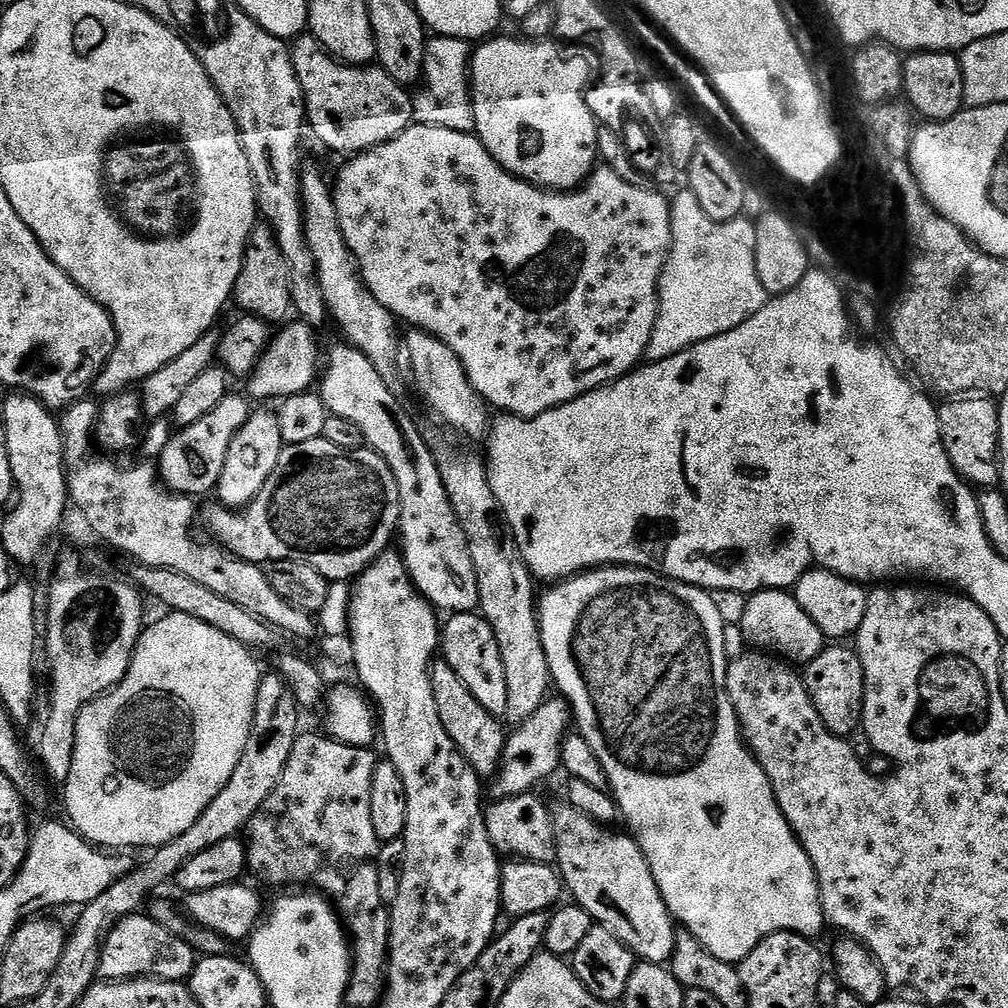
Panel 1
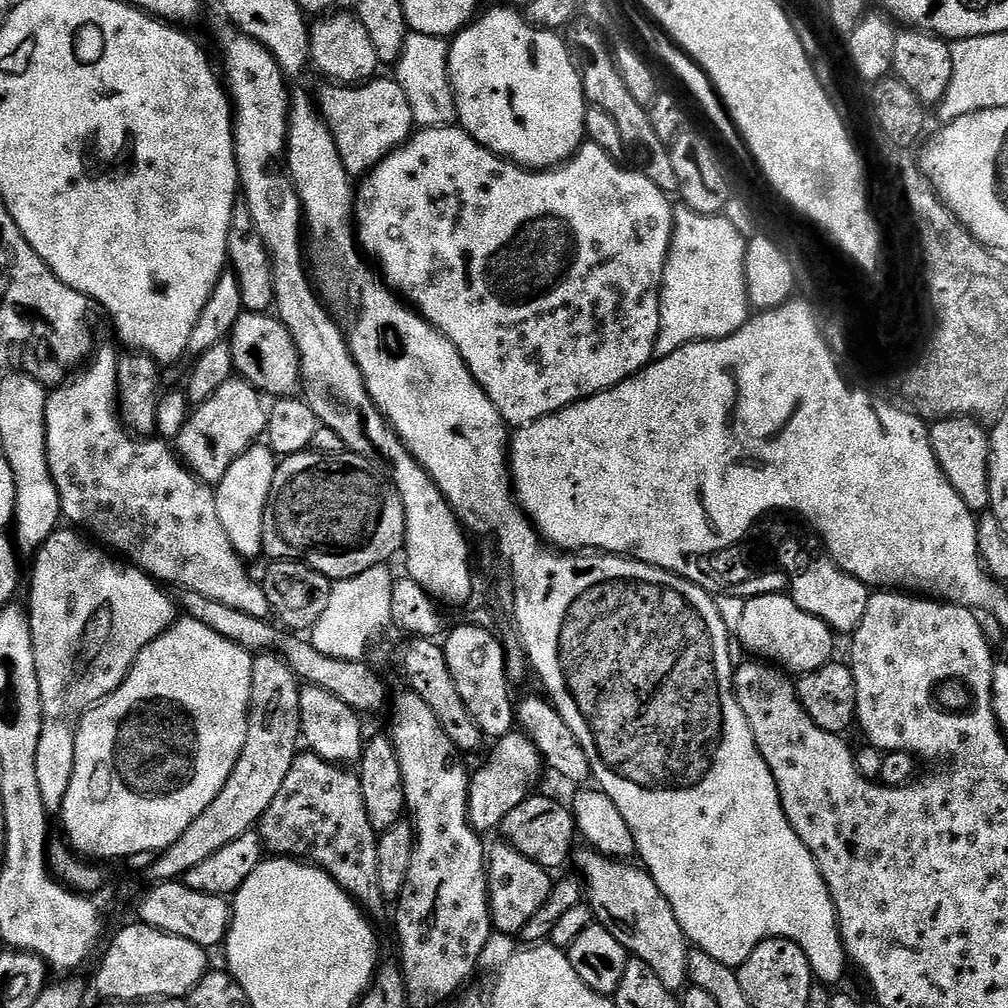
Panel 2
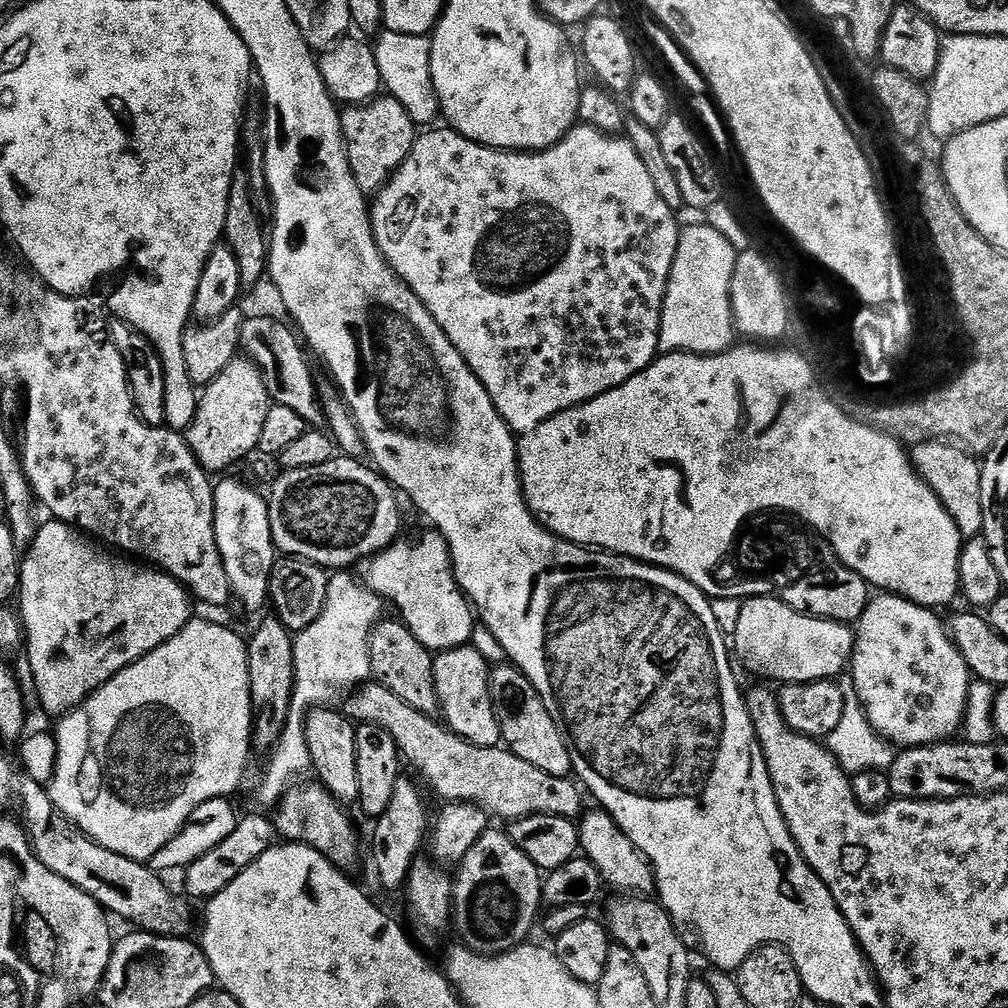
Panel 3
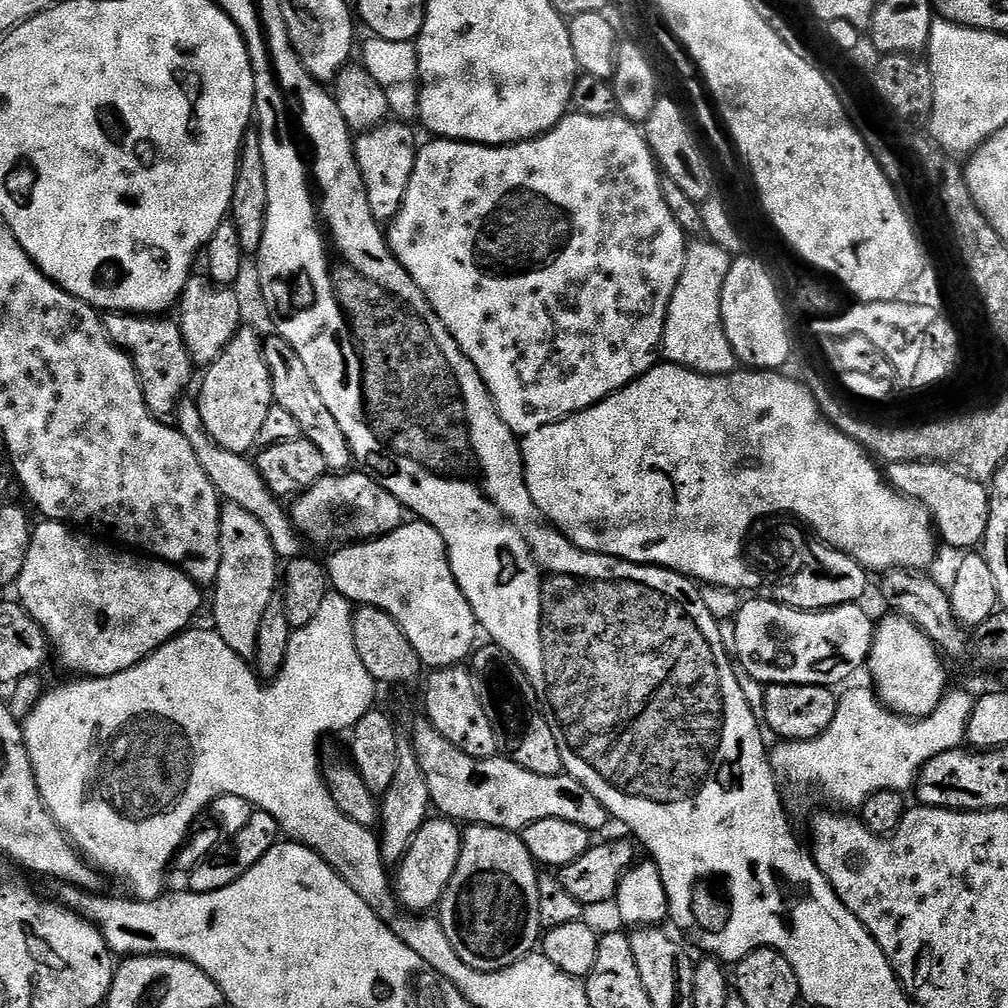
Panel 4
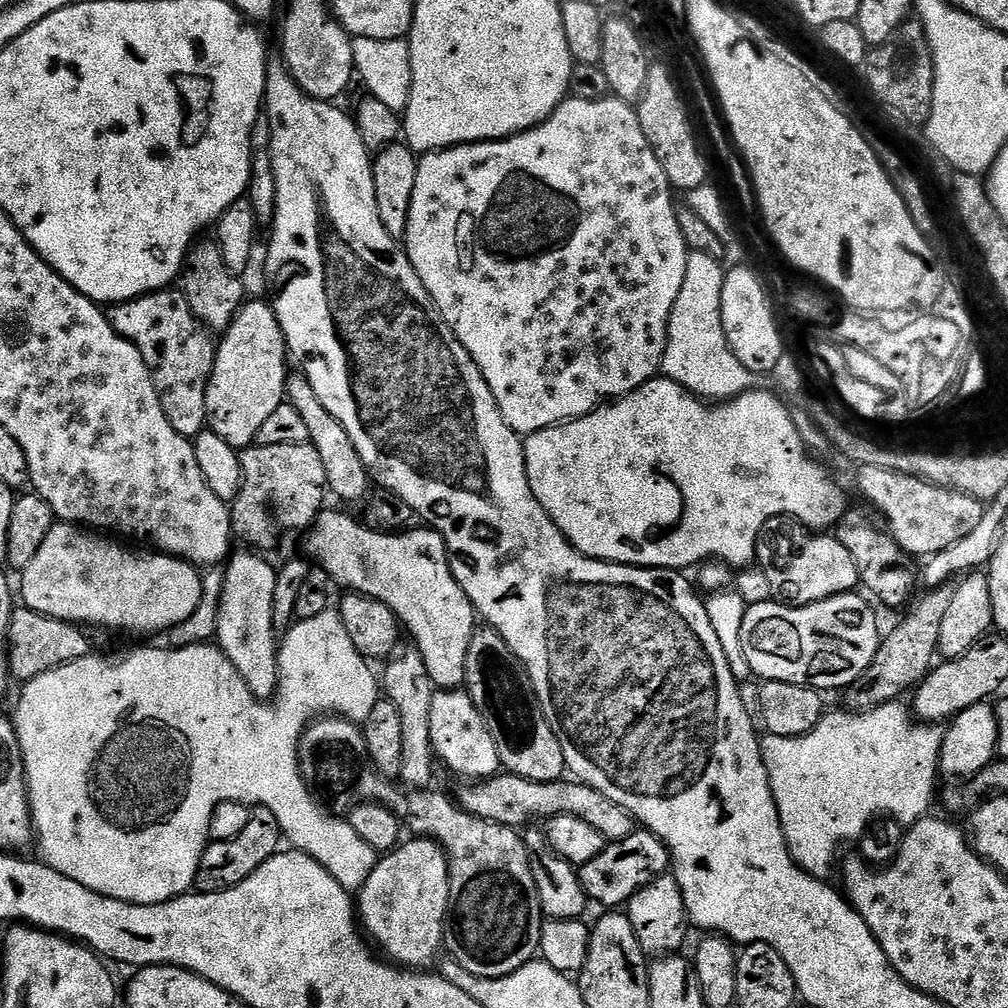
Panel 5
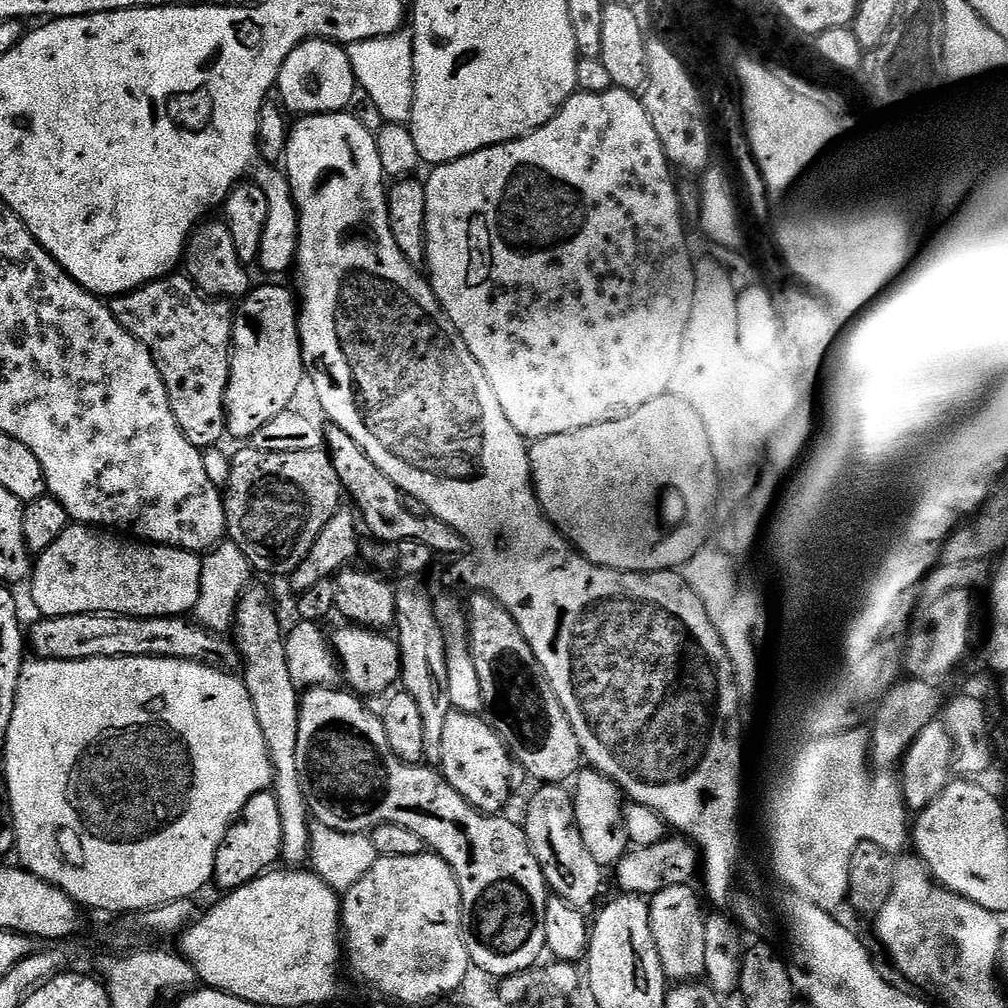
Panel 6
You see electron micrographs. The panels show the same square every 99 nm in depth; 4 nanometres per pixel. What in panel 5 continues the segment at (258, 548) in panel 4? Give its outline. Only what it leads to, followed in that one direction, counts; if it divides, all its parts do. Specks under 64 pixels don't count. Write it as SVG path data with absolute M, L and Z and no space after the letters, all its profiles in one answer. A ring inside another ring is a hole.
M239 550L233 551L231 553L230 559L227 561L226 569L224 573L224 589L222 590L222 598L220 599L220 609L218 610L218 626L216 627L215 639L218 641L218 647L220 651L226 654L226 658L230 658L230 662L238 670L238 674L242 674L242 678L246 682L246 686L251 692L254 693L259 700L268 702L275 697L276 689L280 687L280 677L282 675L282 669L280 669L280 660L276 657L276 644L278 648L278 633L275 626L272 625L274 622L274 582L276 581L277 569L275 567L271 568L267 564L265 557L261 555L259 551L256 550L243 550L244 552L239 552Z

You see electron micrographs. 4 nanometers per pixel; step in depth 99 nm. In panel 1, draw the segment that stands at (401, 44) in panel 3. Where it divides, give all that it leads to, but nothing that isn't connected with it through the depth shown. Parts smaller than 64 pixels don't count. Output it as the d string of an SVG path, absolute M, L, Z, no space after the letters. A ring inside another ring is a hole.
M436 36L427 41L419 87L412 96L412 118L415 123L442 126L446 130L459 132L472 132L475 129L470 89L470 57L473 51L469 41L449 36Z

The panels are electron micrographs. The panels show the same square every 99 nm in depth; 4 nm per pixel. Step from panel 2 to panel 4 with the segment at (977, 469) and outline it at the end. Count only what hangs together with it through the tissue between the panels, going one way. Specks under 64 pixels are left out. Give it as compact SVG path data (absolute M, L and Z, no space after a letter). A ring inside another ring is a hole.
M935 460L889 464L886 468L886 479L900 495L907 496L909 500L926 509L932 518L935 531L943 543L945 540L952 548L968 548L964 550L975 549L972 548L975 544L976 547L983 545L986 526L990 518L990 492L981 481L969 476L966 472L961 472L953 465L942 464Z

